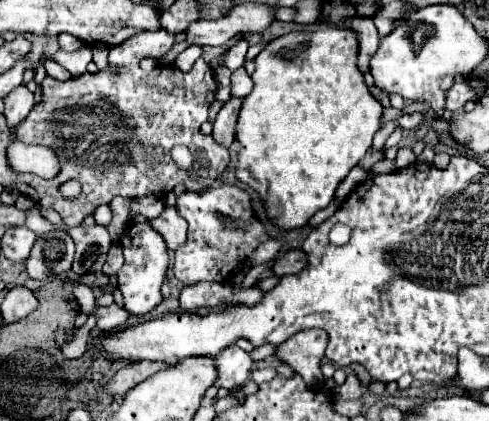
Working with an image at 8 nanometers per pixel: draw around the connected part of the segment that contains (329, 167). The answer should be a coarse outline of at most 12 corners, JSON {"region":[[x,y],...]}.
{"region":[[353,28],[269,42],[235,176],[301,228],[383,106]]}

